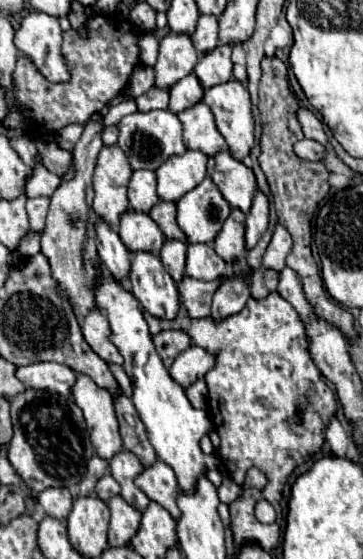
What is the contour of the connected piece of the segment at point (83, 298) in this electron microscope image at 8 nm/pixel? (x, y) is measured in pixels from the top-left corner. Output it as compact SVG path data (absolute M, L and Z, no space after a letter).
M89 121L81 139L73 149L73 169L75 177L69 181L61 181L57 191L51 195L51 207L47 213L45 229L41 233L41 251L47 255L51 263L53 277L57 279L63 295L71 301L77 317L85 317L91 309L95 309L95 299L91 293L91 285L95 281L95 269L99 267L99 255L95 249L95 221L97 215L91 207L93 203L93 185L91 175L95 169L97 153L103 147L101 139L103 125L101 121Z

